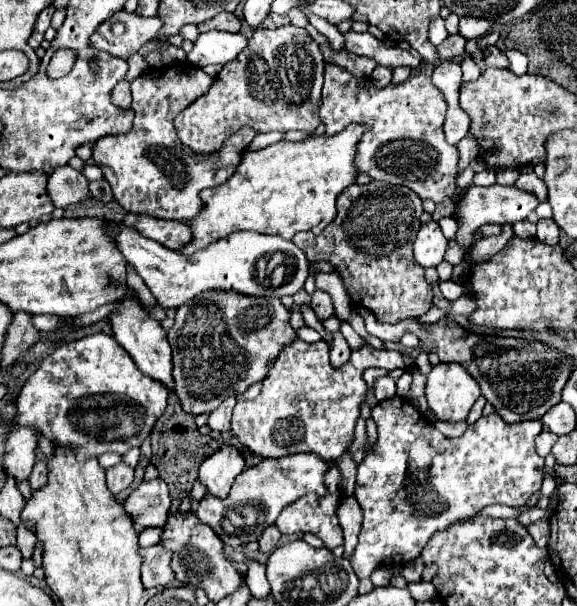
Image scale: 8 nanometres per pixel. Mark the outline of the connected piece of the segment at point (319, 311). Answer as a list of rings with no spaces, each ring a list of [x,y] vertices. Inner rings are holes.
[[[315,290],[311,294],[311,308],[315,310],[315,314],[317,314],[319,320],[329,318],[333,314],[333,300],[331,300],[331,296],[327,292]]]

